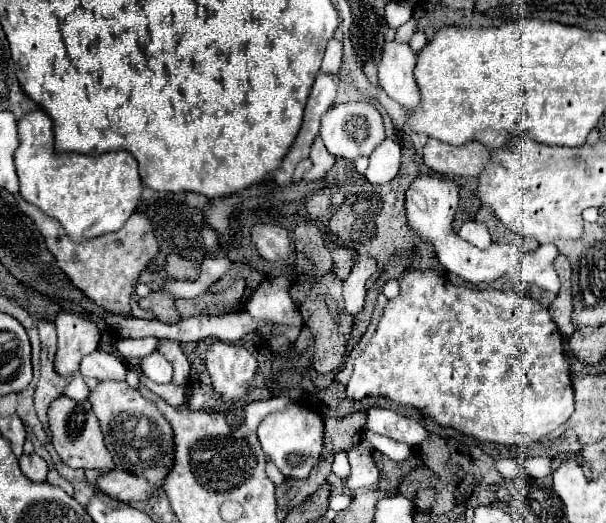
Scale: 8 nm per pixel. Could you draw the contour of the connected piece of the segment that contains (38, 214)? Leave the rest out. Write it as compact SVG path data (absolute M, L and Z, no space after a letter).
M17 197L17 205L23 209L23 213L27 213L35 221L37 229L45 237L49 251L55 255L59 269L71 279L71 283L77 289L81 289L101 309L123 315L123 317L131 317L129 301L131 301L131 295L135 293L137 277L159 251L159 243L147 215L133 213L119 231L101 235L85 243L73 243L63 231L63 227L51 217L47 217L41 209L25 203L21 197Z

